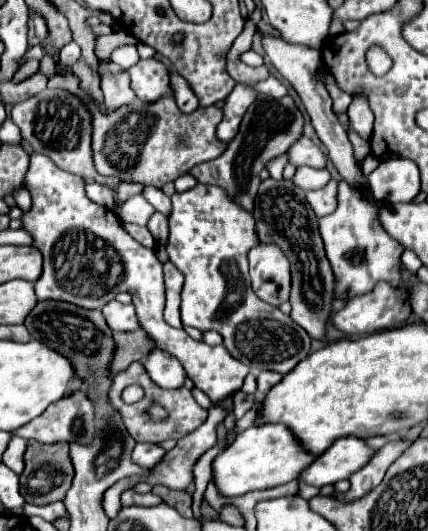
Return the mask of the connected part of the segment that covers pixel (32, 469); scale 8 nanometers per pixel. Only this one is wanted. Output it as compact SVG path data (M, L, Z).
M35 440L27 442L25 452L25 470L21 474L21 496L27 502L55 502L63 500L67 488L71 488L73 464L69 458L67 444L37 444Z

